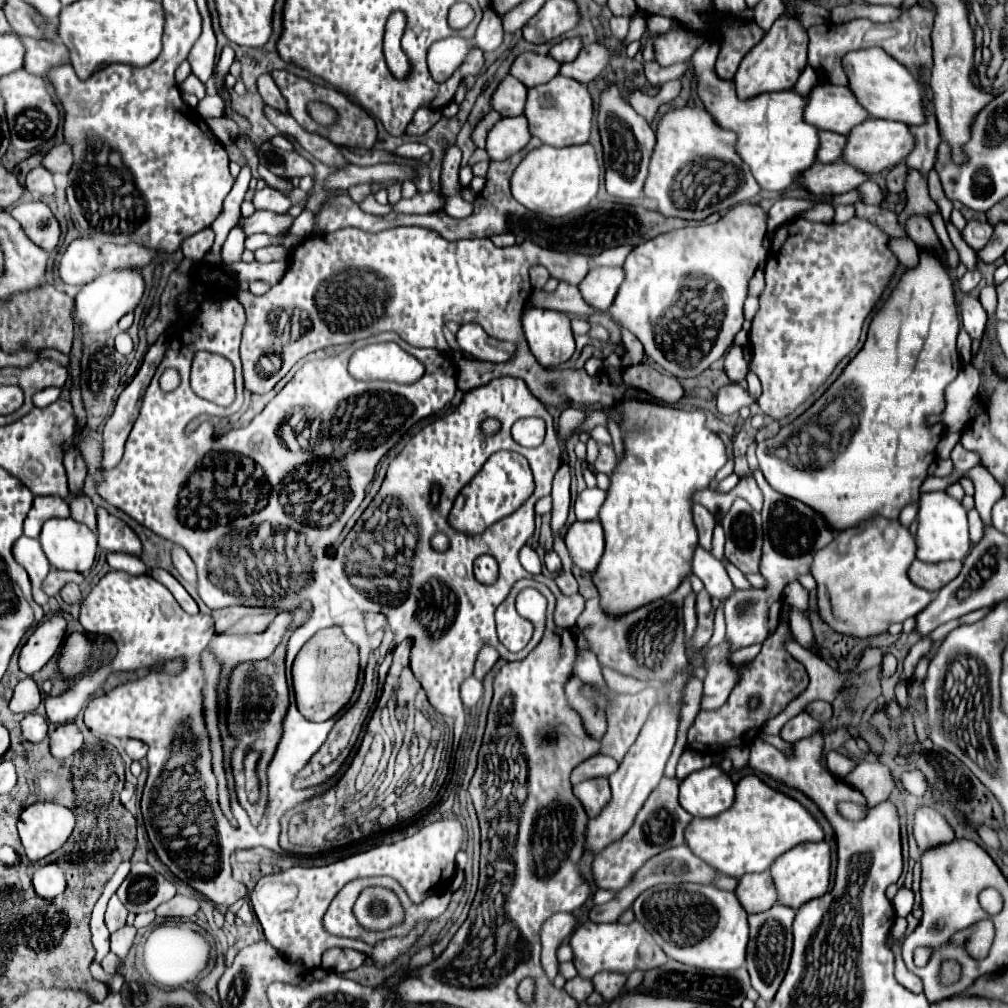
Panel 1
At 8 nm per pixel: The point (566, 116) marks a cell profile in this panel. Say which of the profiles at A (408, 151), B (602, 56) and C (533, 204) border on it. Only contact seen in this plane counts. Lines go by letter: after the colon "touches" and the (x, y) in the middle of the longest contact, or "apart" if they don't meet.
A: apart
B: touches (573, 78)
C: touches (563, 146)

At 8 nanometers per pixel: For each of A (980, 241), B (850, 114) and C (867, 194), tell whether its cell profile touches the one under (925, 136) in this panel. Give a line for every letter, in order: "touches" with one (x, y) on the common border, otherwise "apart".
A: apart
B: apart
C: apart

